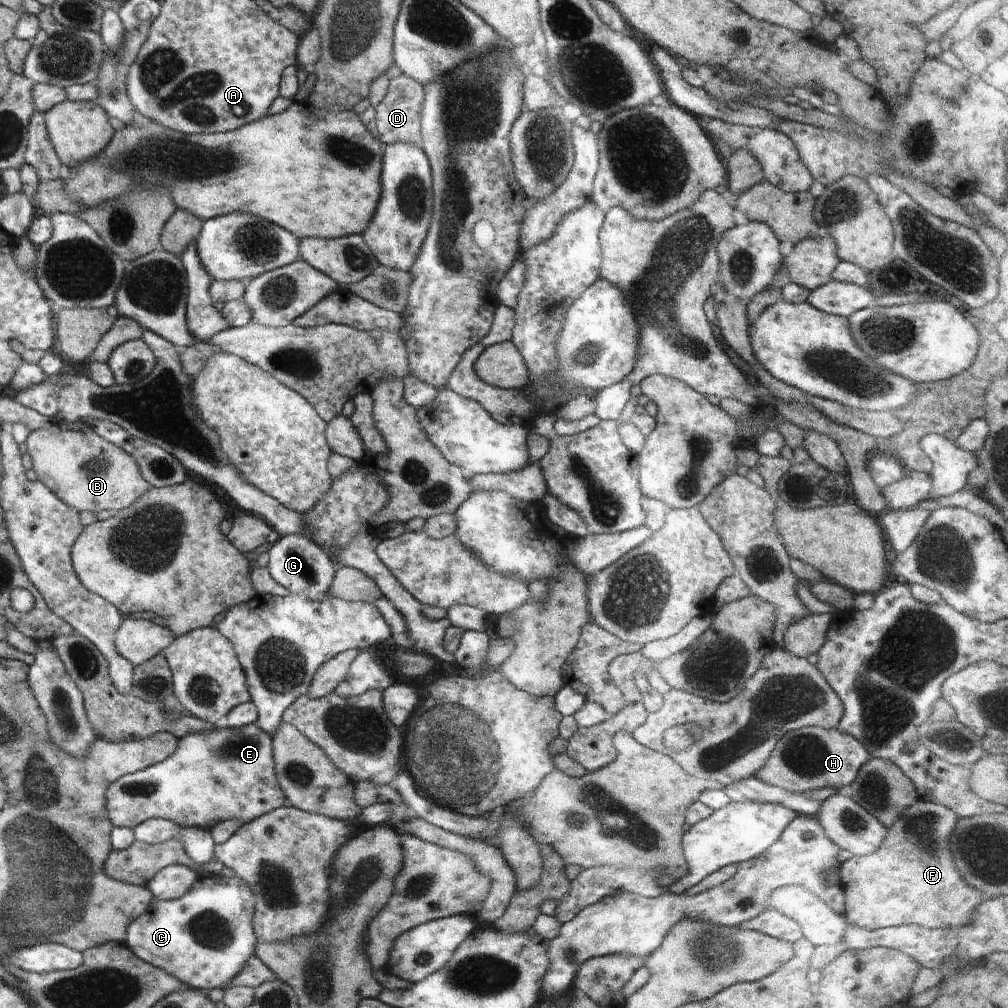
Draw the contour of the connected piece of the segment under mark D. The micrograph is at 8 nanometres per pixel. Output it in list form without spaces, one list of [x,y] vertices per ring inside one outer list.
[[[404,74],[389,80],[386,96],[380,104],[375,106],[375,129],[378,130],[378,138],[383,144],[408,142],[423,150],[421,120],[424,95],[423,86]]]

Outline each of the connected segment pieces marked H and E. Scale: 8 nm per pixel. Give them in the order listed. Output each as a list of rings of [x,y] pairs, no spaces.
[[[802,727],[787,732],[774,747],[770,758],[766,764],[754,774],[756,778],[766,782],[766,784],[783,788],[791,793],[800,793],[807,790],[818,788],[836,788],[843,792],[844,788],[850,786],[850,783],[856,778],[862,765],[872,756],[869,750],[860,744],[854,736],[836,729],[821,729],[820,727]]]
[[[256,723],[242,728],[221,725],[184,734],[174,754],[114,781],[108,790],[110,822],[133,830],[150,819],[168,819],[179,826],[210,829],[227,820],[249,823],[282,807],[284,796],[276,784],[272,736]]]

